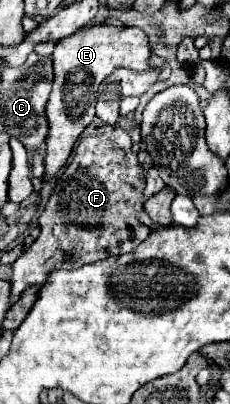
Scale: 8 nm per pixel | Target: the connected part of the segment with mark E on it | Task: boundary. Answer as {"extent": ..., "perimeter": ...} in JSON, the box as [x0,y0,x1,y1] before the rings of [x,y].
{"extent":[44,23,152,177],"perimeter":[[[98,23],[84,27],[74,35],[56,43],[56,49],[52,53],[54,85],[46,103],[50,133],[46,139],[48,153],[44,159],[44,167],[46,167],[44,177],[52,177],[66,163],[76,139],[86,129],[86,125],[92,123],[92,119],[96,117],[94,109],[96,109],[96,93],[100,83],[116,67],[128,67],[134,71],[152,69],[148,65],[148,57],[150,57],[148,37],[138,27],[116,27],[108,23]]]}

